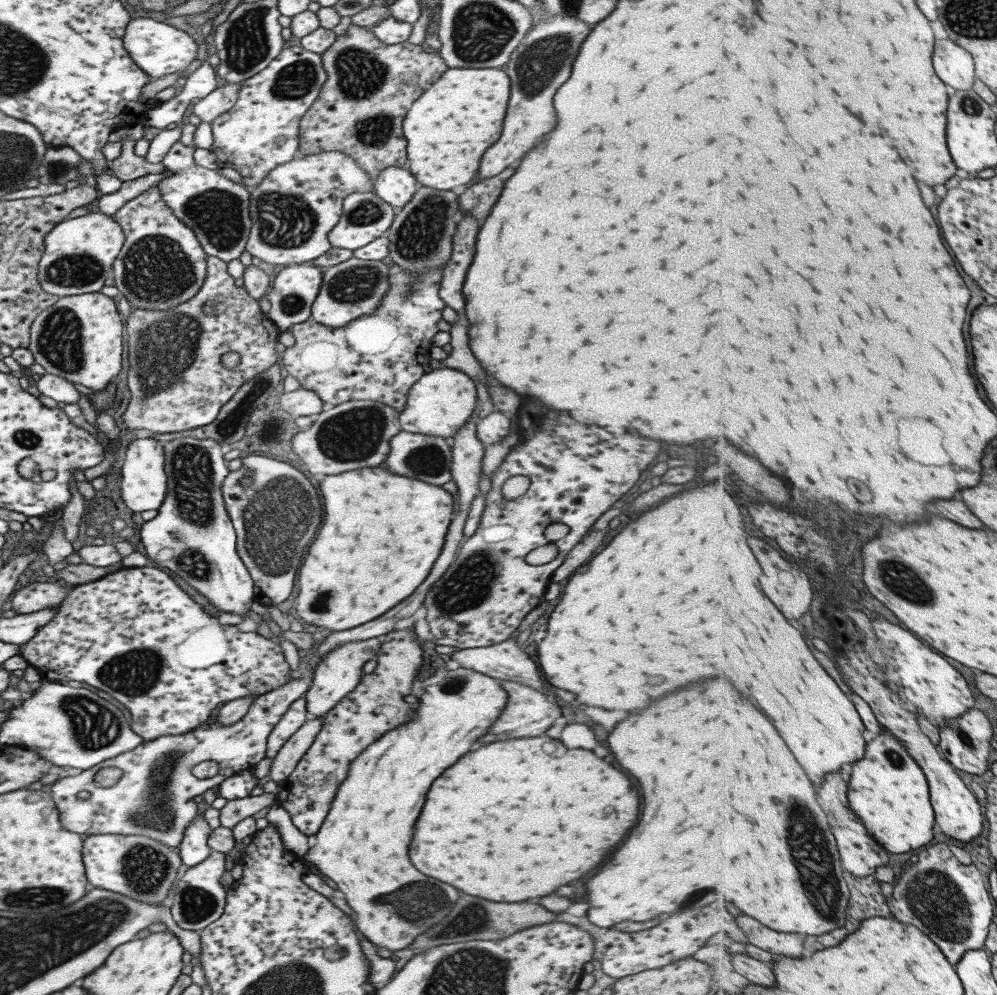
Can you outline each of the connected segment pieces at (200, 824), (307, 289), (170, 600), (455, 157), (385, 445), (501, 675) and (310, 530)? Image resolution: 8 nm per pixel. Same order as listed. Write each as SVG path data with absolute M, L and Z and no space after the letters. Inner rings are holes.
M198 816L197 820L190 822L190 826L186 828L184 838L178 846L182 864L188 867L196 866L210 856L212 850L208 845L208 838L212 831L213 829L202 816Z
M311 261L286 266L276 275L272 287L266 294L271 304L267 317L274 322L281 333L290 331L292 326L306 322L310 318L311 306L319 294L322 284L322 272L323 269L312 266Z
M143 566L143 568L123 567L98 580L73 586L57 608L56 615L46 625L38 629L34 638L20 646L19 655L26 660L29 666L34 666L40 672L40 677L44 681L64 682L64 684L70 682L70 680L86 682L86 684L92 684L92 687L98 690L108 692L112 698L120 700L132 712L132 730L140 735L142 740L150 741L150 739L157 739L164 735L180 735L196 729L197 725L207 721L212 714L212 710L216 710L220 704L248 695L262 695L291 682L292 678L289 676L291 669L284 659L284 653L279 644L256 633L256 631L241 632L236 625L218 626L218 624L216 618L208 616L185 591L180 590L180 586L168 574L162 572L159 568L149 566Z
M449 68L446 74L426 90L404 118L404 134L408 138L408 164L416 180L428 188L452 190L468 184L480 168L482 154L500 138L502 120L510 98L510 78L503 68Z
M361 400L344 402L324 408L310 428L301 430L296 434L292 444L294 444L296 454L300 456L300 460L306 464L308 472L312 472L312 474L328 476L360 468L376 468L376 466L382 466L386 457L388 457L390 439L401 431L397 420L398 415L399 412L394 407L390 407L382 401Z
M516 638L492 646L465 648L452 653L449 658L456 660L462 668L470 668L501 681L528 682L536 688L544 688L544 680L538 672L537 660L524 651Z
M248 456L242 462L244 464L240 470L229 471L224 478L222 494L224 494L225 508L238 536L237 552L254 581L256 597L264 606L274 607L284 602L294 590L296 574L302 566L306 548L314 540L322 522L322 504L320 504L318 490L306 480L302 472L298 472L290 464L278 462L266 456ZM246 468L254 468L254 474L256 474L256 476L250 476L254 480L252 488L244 488L239 483L241 478L247 477Z

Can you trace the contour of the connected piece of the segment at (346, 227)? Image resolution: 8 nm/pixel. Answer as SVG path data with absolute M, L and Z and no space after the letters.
M371 192L353 193L343 201L343 213L338 224L328 233L332 247L355 251L366 246L376 238L385 236L394 220L394 207L388 205L380 196Z

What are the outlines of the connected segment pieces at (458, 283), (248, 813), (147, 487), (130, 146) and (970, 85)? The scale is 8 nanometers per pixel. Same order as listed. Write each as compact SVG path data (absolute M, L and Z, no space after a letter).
M463 214L458 219L457 229L453 238L451 257L442 270L442 282L440 282L439 295L444 304L453 308L458 314L458 320L466 315L464 305L466 300L462 294L463 284L466 278L466 270L470 268L474 260L474 240L480 226L474 216Z
M277 789L274 791L266 791L259 796L239 798L229 800L226 805L220 809L220 824L224 828L232 829L238 822L244 818L253 817L256 812L260 812L262 808L271 807L276 804Z
M156 438L136 439L126 450L121 470L120 490L122 500L134 512L158 510L168 492L168 478L164 470L164 443Z
M124 141L121 143L122 152L112 161L112 175L123 182L136 180L148 174L158 174L164 170L164 164L150 163L145 156L134 153L136 142Z
M938 40L938 50L934 52L934 64L938 66L938 74L942 74L942 80L945 80L951 87L956 90L974 90L976 85L976 64L974 64L974 56L968 52L967 48L963 48L960 44L956 44L954 40Z

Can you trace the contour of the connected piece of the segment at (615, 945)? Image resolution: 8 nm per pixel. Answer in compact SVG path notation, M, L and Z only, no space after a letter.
M710 906L700 908L700 910L676 912L670 918L666 918L664 922L660 922L658 926L651 926L642 932L612 930L613 927L598 928L598 926L590 924L586 916L576 917L566 912L558 914L556 921L574 924L574 926L590 932L590 936L594 940L594 960L600 961L604 974L618 979L644 972L644 970L662 968L676 960L692 957L694 952L702 948L709 938L716 937L714 936L716 932L730 932L726 936L737 934L736 928L730 930L734 924L734 916L728 912L728 908L726 908L726 912L720 912L720 908L710 908Z

